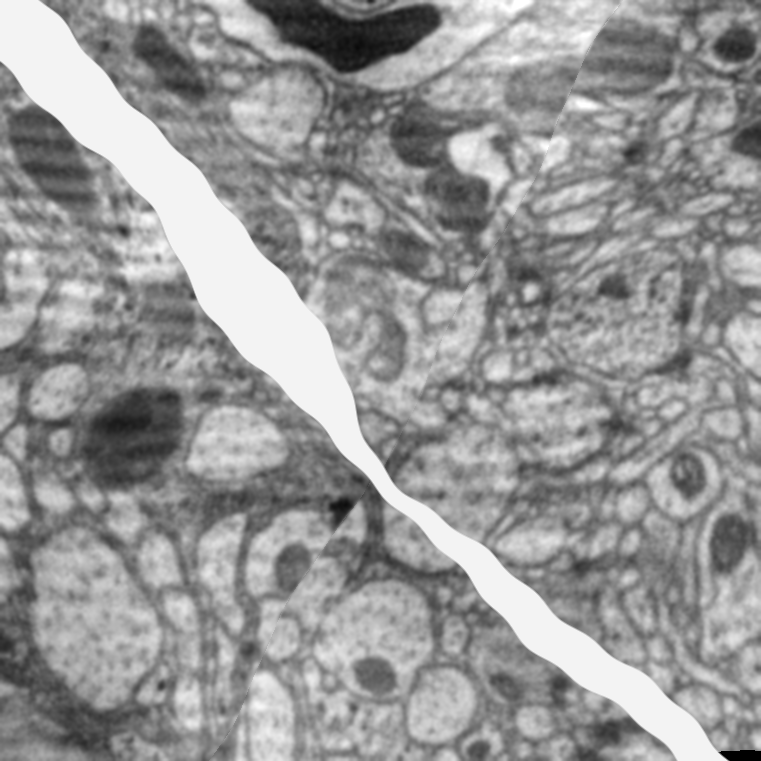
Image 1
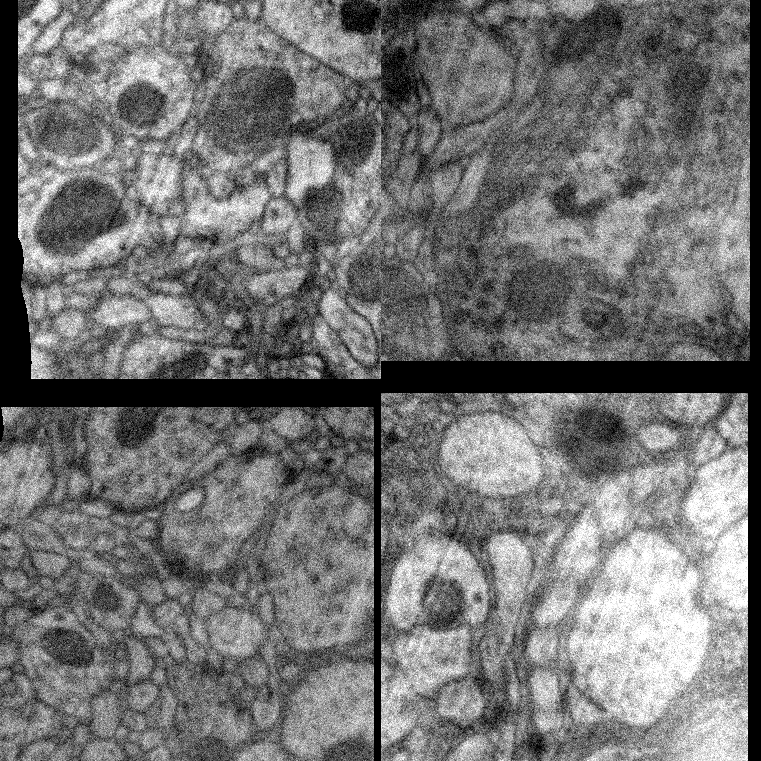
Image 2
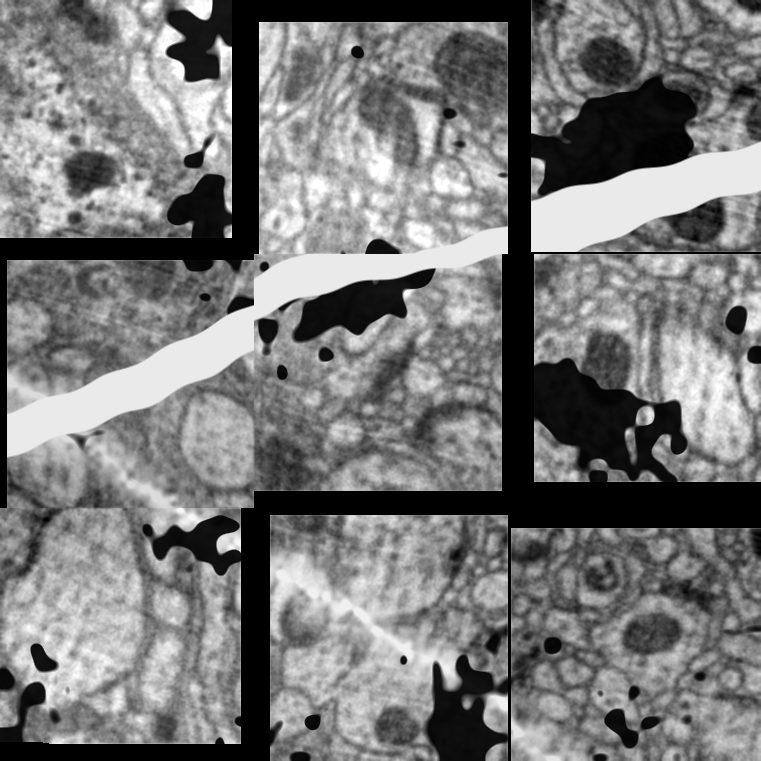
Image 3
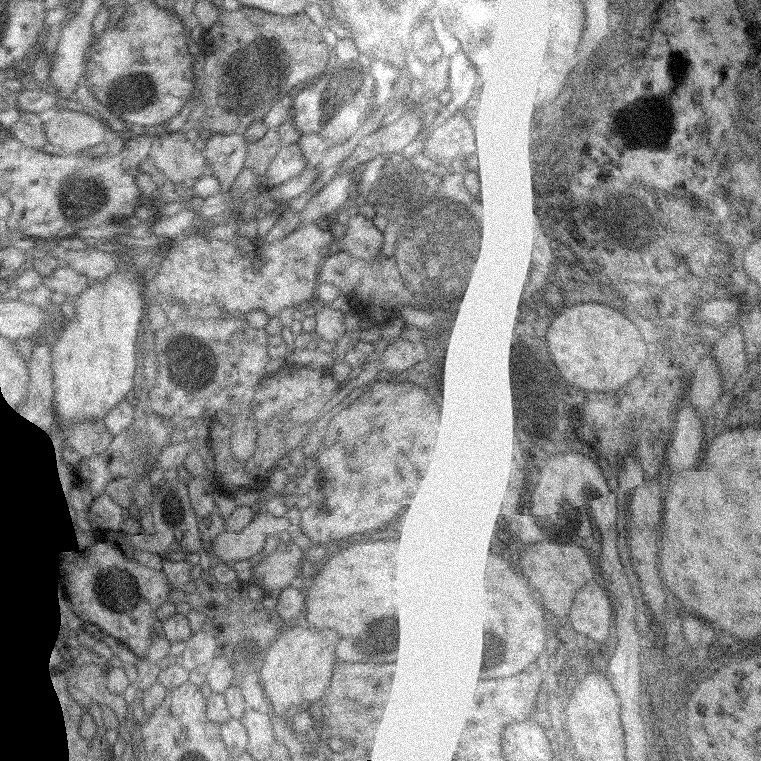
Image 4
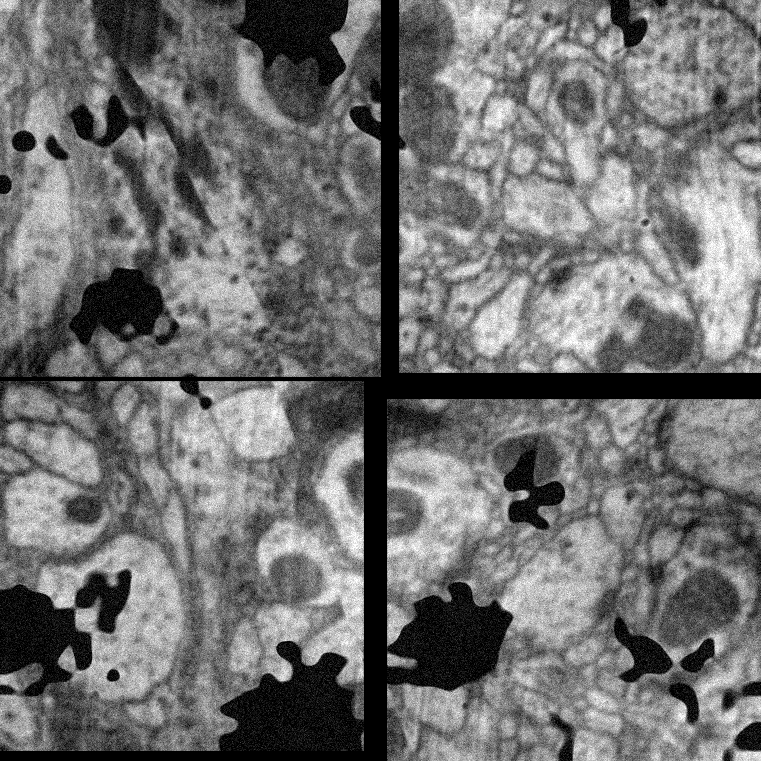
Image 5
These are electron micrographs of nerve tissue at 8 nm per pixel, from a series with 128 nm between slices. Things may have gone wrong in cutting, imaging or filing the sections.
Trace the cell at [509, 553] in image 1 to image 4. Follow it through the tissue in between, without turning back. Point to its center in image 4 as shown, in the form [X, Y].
[236, 541]

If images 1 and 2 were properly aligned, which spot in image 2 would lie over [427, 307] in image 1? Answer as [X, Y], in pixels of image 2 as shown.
[354, 324]

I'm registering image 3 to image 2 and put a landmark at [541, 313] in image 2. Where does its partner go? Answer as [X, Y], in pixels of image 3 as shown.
[144, 281]

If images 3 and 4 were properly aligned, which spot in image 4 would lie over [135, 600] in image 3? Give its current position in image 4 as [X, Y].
[671, 523]

